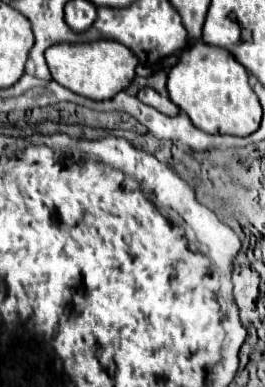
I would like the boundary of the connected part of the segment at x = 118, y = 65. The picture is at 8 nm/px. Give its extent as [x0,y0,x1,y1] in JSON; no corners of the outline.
[45,39,139,101]

